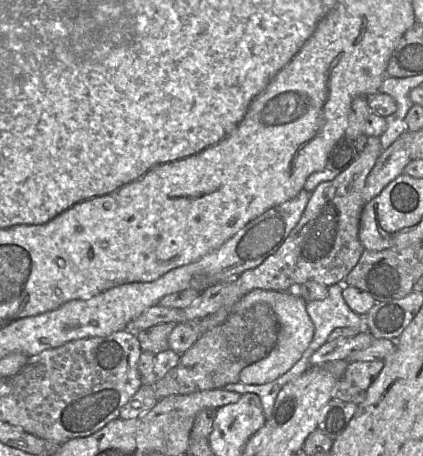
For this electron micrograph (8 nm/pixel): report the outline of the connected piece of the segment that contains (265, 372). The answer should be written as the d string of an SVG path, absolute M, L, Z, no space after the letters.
M254 289L231 307L231 314L244 311L259 303L268 304L277 317L279 326L277 343L267 357L241 370L239 382L244 384L265 384L285 374L299 361L314 334L314 325L306 311L306 302L296 291Z

